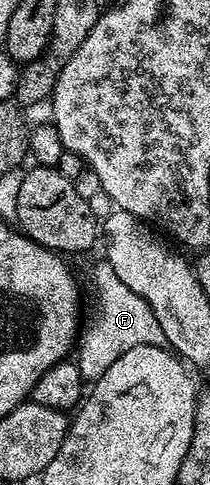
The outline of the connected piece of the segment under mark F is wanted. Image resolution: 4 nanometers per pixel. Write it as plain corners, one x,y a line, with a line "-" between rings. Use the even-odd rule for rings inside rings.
106,259
100,260
94,271
94,287
96,289
96,311
87,329
81,334
76,362
85,380
95,381
100,379
106,369
114,365
123,353
138,345
154,345
161,347
166,345
165,334
154,317
150,305
144,298
139,297
132,289
127,288
118,278
118,273

